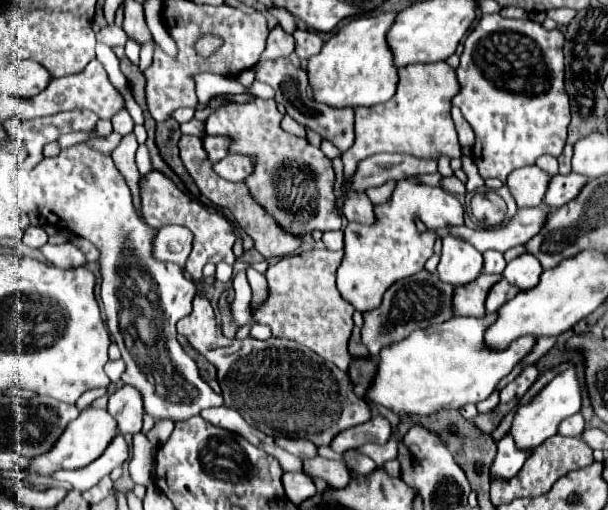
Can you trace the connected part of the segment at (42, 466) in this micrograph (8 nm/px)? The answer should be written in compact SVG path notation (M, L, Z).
M86 407L80 411L78 419L68 423L68 429L62 433L60 441L56 441L56 445L48 451L48 455L44 457L34 457L30 461L28 471L48 477L54 471L60 469L80 469L86 467L88 463L92 463L94 459L98 459L106 447L110 445L110 441L118 435L118 427L116 427L116 419L106 411L106 409L98 409L98 407Z

